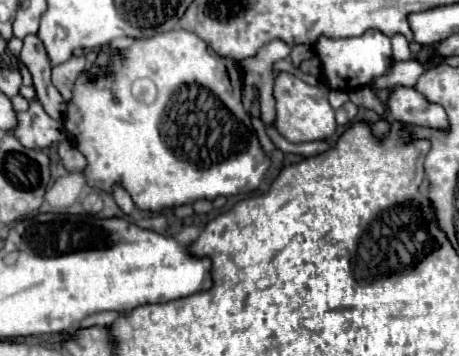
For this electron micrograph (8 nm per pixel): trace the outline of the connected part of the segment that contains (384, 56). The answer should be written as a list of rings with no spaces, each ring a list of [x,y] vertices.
[[[366,30],[356,38],[320,38],[314,46],[316,56],[322,62],[322,76],[330,90],[354,90],[368,86],[372,78],[382,76],[392,64],[392,50],[388,44],[388,36],[380,34],[380,30]]]

